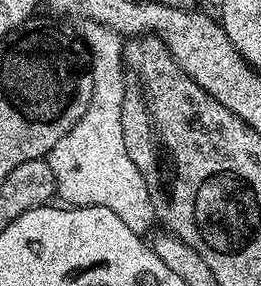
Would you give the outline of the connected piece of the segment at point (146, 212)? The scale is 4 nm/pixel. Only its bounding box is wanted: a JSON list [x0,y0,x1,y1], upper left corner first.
[47,22,155,237]

